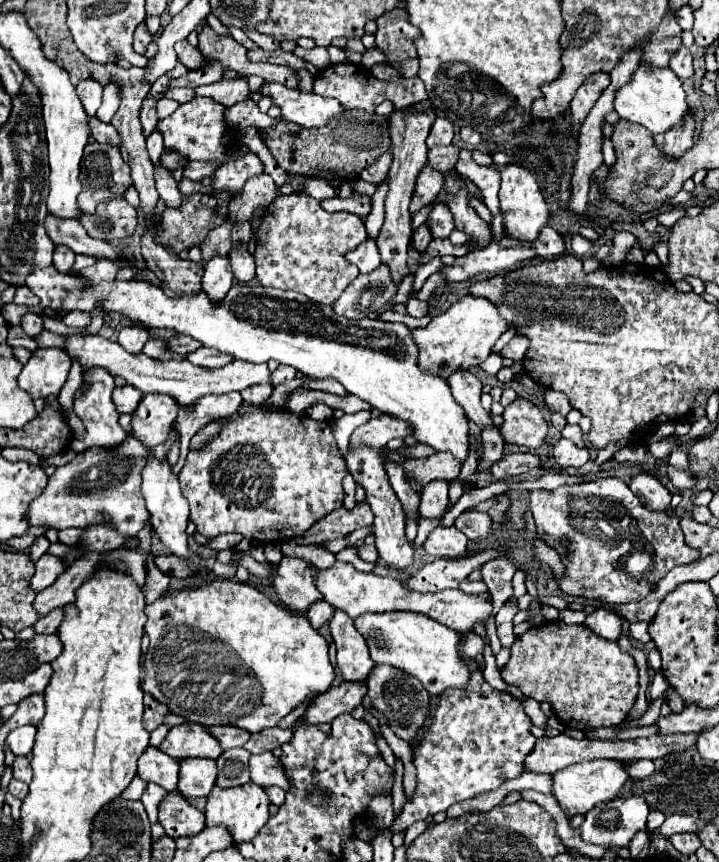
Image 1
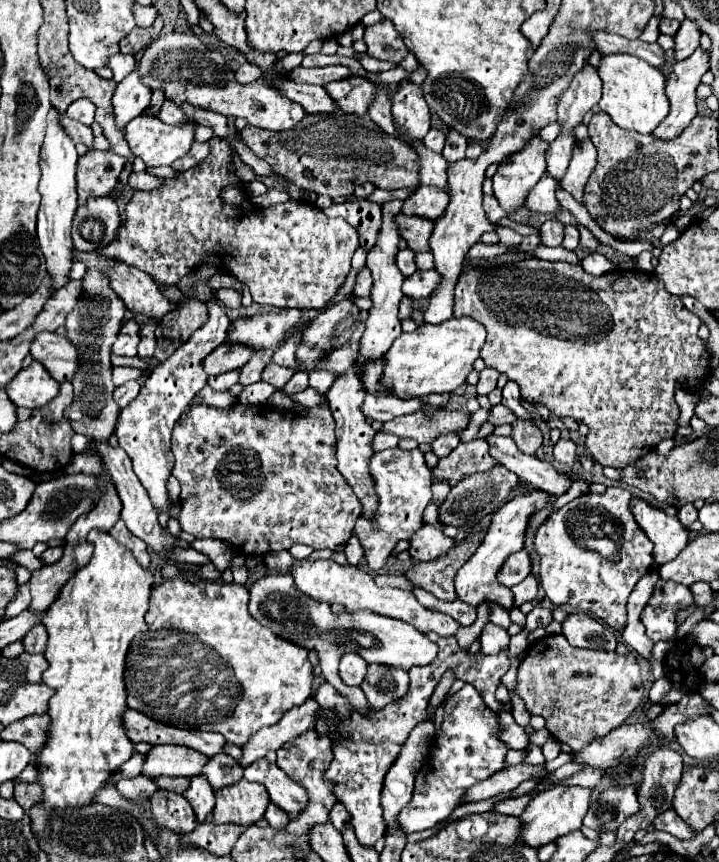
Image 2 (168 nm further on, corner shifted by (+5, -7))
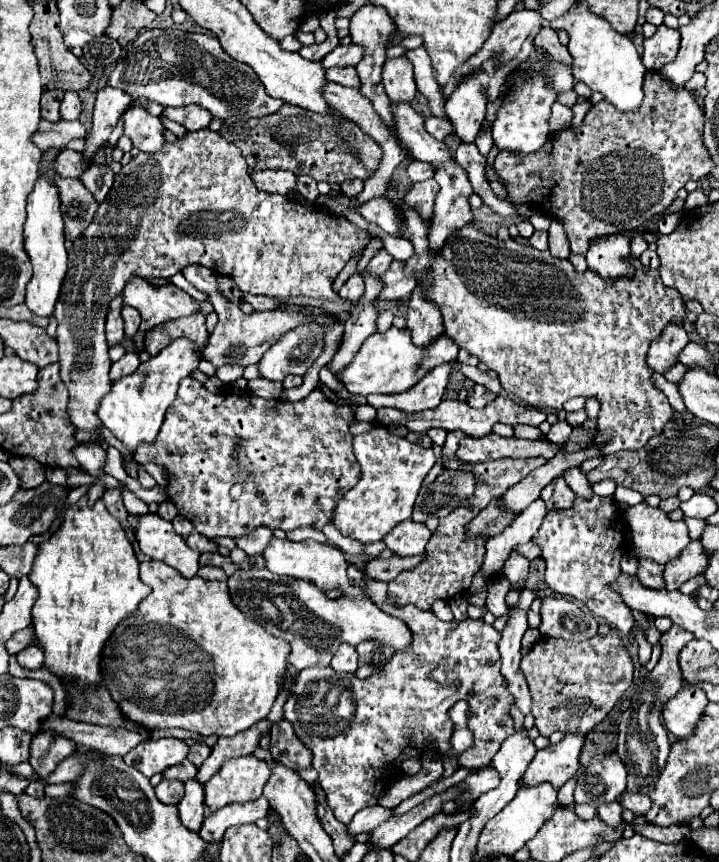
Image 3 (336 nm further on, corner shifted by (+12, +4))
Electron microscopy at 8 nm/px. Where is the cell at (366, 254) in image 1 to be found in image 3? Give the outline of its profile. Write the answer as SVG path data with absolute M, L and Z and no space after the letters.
M352 274L352 276L346 280L346 284L342 286L342 290L340 290L338 294L340 294L340 298L344 298L344 300L358 302L358 300L362 298L362 294L364 294L364 280L362 280L362 276L360 276L360 274Z

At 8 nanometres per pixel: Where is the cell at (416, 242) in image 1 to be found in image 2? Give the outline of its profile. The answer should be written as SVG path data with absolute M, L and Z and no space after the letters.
M403 249L403 251L399 251L397 253L397 267L401 269L401 273L405 275L405 277L409 277L409 275L413 275L415 273L415 251L413 249Z

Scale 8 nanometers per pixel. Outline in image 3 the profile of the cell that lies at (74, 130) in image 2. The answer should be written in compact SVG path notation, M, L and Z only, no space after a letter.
M44 90L42 94L42 118L50 120L50 122L58 122L60 120L60 100L62 100L60 90Z

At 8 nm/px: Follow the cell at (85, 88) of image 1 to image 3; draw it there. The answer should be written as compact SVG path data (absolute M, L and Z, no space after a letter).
M66 92L60 104L60 118L62 120L76 120L80 116L82 110L82 102L78 98L76 92Z

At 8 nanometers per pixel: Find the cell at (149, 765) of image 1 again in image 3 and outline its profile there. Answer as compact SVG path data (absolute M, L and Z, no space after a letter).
M184 760L182 764L176 764L164 772L164 778L176 778L182 782L186 782L194 776L196 776L196 766L192 766L192 762L188 762L188 760Z

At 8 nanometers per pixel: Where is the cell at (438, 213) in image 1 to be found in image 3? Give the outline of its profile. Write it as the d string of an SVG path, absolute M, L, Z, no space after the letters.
M372 198L372 200L364 202L362 206L358 206L356 212L366 222L376 224L384 232L388 232L392 236L400 236L400 224L402 224L400 210L392 202L388 202L386 198Z

